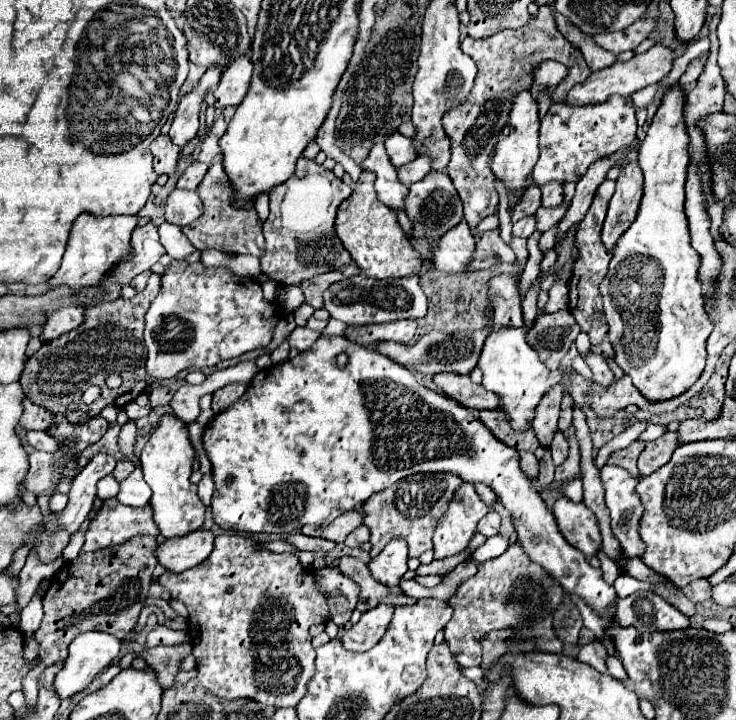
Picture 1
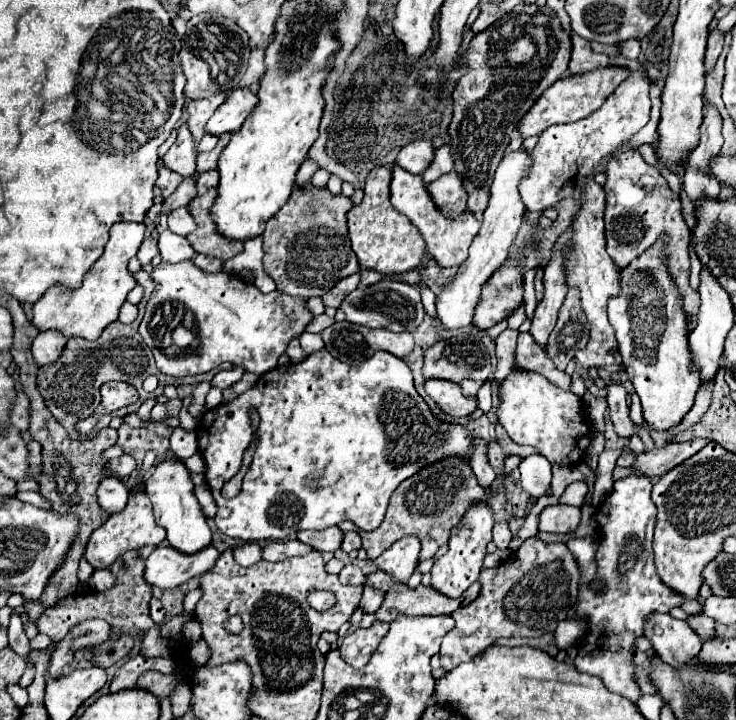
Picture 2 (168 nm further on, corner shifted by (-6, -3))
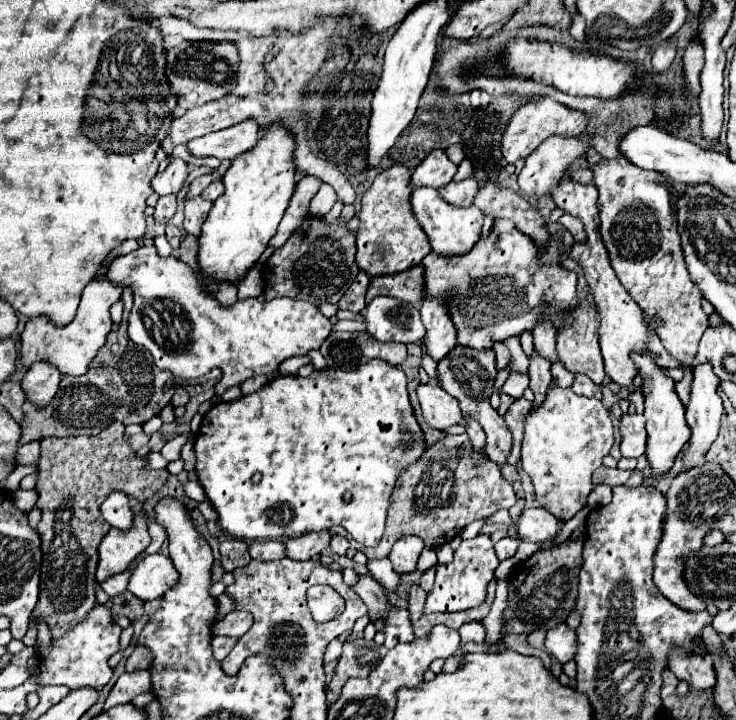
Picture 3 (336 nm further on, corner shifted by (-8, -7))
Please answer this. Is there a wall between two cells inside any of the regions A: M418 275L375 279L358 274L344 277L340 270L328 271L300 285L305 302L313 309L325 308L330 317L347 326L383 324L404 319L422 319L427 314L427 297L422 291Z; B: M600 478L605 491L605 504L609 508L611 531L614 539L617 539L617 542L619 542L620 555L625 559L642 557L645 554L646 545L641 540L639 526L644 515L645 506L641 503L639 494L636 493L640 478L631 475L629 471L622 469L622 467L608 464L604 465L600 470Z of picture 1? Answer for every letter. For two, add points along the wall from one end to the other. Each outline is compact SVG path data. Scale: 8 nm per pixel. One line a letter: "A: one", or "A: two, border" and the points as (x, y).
A: two, border (344, 277), (334, 282), (322, 293), (324, 307)
B: one

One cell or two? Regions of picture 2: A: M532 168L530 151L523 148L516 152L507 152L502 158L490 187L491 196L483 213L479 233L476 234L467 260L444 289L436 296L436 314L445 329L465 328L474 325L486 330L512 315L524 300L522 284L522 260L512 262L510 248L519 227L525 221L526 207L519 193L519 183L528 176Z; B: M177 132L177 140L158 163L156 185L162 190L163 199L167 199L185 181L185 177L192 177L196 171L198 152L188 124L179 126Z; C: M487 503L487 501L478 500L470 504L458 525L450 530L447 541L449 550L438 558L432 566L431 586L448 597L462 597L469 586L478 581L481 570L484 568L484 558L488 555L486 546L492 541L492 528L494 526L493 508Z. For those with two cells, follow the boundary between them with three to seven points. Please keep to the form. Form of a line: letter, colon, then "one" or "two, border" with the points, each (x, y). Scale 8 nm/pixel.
A: two, border (510, 259), (504, 262), (482, 285), (478, 301), (475, 304), (472, 323)
B: two, border (161, 161), (172, 169), (184, 177)
C: one

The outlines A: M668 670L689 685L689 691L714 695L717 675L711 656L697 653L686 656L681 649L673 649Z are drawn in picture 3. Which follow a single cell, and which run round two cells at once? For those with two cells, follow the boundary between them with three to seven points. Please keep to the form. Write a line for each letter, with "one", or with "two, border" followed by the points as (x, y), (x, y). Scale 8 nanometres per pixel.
A: one

